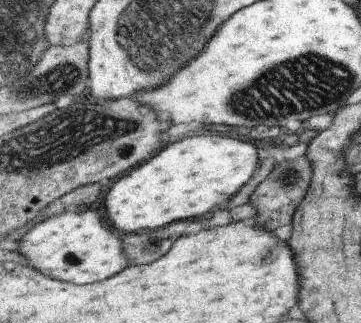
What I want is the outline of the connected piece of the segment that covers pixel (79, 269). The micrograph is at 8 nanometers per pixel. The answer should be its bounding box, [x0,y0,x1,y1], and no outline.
[17,209,132,285]

